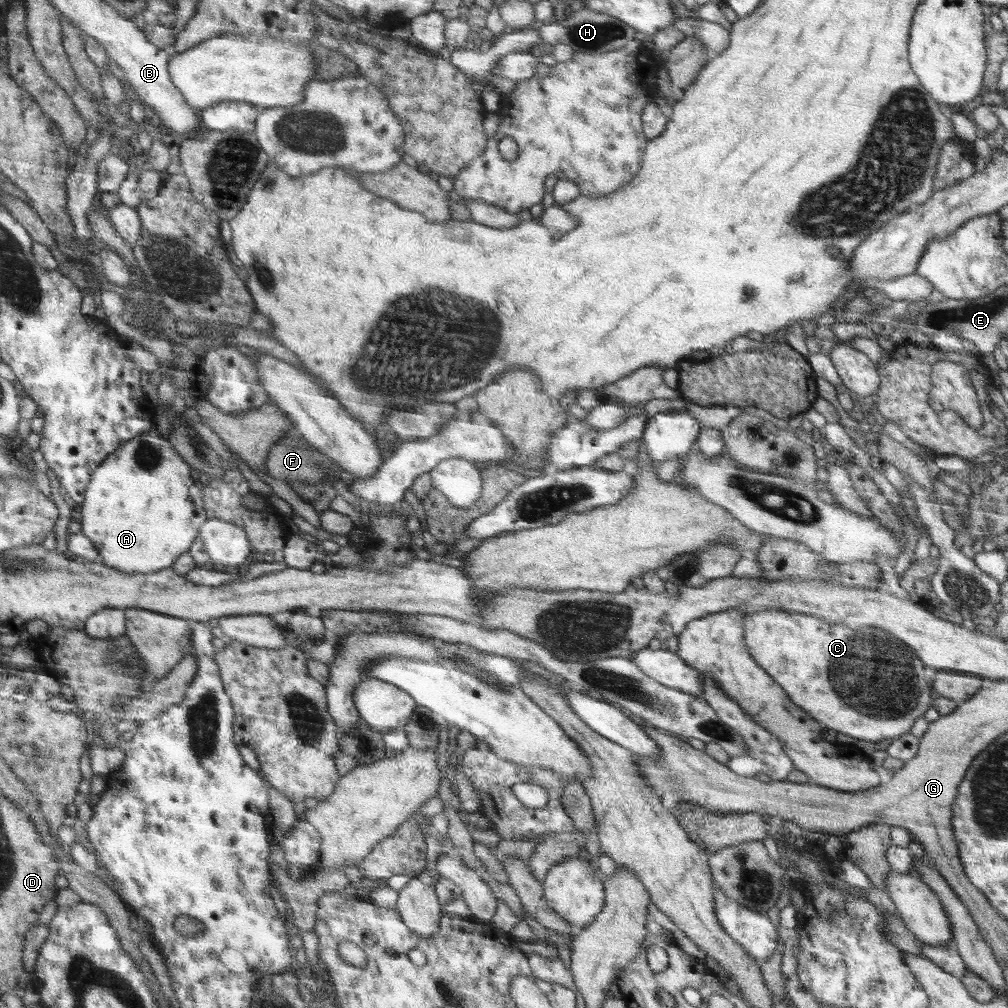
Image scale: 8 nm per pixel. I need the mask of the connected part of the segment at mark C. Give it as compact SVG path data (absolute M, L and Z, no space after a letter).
M768 608L745 618L750 654L814 720L857 739L899 739L930 708L932 692L914 649L878 627L848 628L819 617Z

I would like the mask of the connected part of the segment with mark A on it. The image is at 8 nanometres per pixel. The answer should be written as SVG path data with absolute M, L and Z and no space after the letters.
M157 430L138 436L138 438L131 440L130 443L124 444L119 451L108 456L104 464L95 472L88 487L87 499L82 508L83 523L81 524L82 532L94 542L96 549L100 552L101 556L99 557L99 561L102 564L106 564L110 566L110 568L115 568L116 571L124 573L154 573L174 567L184 554L191 553L191 549L200 538L200 531L202 531L203 525L208 523L210 519L207 516L206 496L203 494L203 491L200 490L197 481L194 480L194 476L192 476L192 467L193 466L179 453L175 445L172 444L170 438L165 439Z

